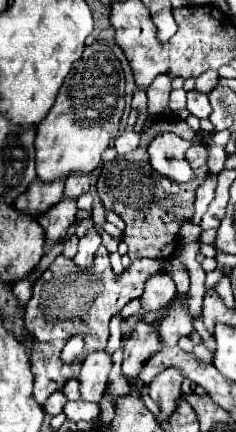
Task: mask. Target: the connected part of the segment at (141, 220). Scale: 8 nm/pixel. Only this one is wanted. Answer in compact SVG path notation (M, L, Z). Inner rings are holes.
M156 118L154 124L142 132L142 142L138 146L140 156L134 158L114 158L110 162L102 164L100 176L98 176L98 196L104 204L106 210L114 210L124 222L126 222L126 230L124 230L124 242L128 244L128 256L130 258L170 258L176 252L176 236L180 226L192 218L192 210L194 210L194 198L196 198L196 190L198 186L204 182L204 178L210 174L208 168L208 152L204 144L192 144L186 152L186 158L196 174L194 180L186 182L186 184L176 184L168 178L162 178L158 172L152 170L152 166L148 164L148 154L146 148L148 144L164 132L172 132L172 134L182 134L182 138L192 140L196 136L194 130L190 130L190 126L184 120L160 120Z

